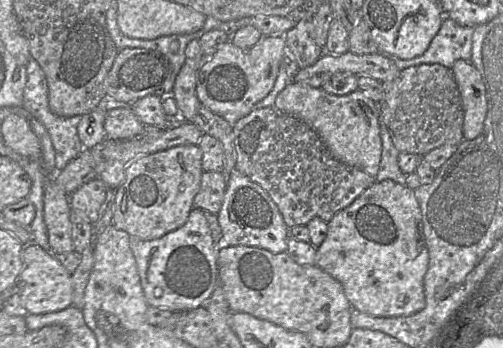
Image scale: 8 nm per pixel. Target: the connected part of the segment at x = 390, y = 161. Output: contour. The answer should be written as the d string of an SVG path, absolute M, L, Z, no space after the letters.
M375 103L375 105L379 112L379 128L382 142L381 161L379 165L379 172L375 177L375 181L381 182L384 180L392 180L405 186L406 175L398 166L399 151L393 145L390 134L382 121L380 104Z

